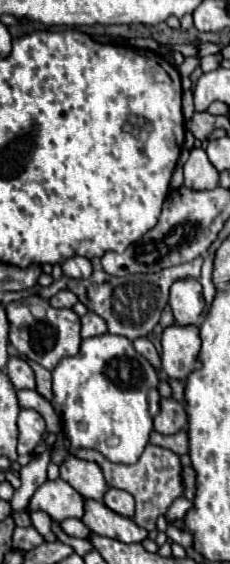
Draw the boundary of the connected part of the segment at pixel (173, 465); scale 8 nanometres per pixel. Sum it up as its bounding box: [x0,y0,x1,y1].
[73,445,183,531]

